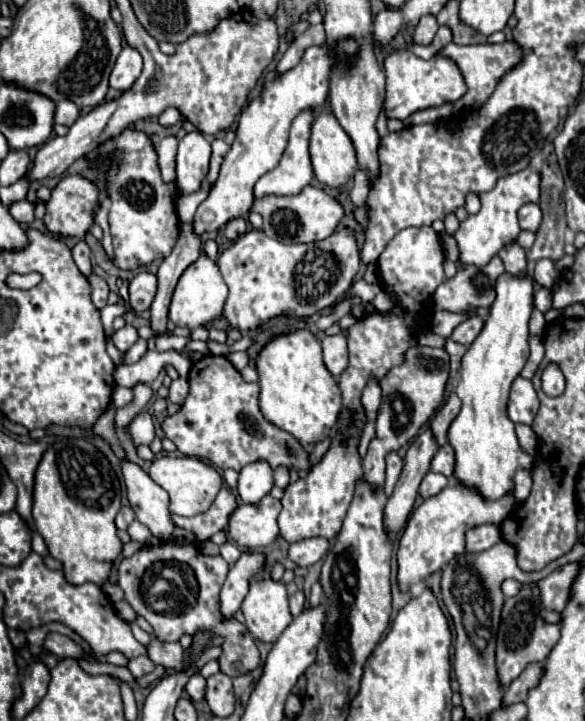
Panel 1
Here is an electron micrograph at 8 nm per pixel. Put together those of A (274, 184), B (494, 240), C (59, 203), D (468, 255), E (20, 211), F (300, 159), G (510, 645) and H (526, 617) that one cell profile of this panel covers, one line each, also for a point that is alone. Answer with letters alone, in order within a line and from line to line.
A F
B D
C
E
G H

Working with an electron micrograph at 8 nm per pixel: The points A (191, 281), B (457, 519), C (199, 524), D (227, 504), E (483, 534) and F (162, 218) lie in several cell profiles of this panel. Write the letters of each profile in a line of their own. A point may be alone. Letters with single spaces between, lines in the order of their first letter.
A
B
C D
E
F

